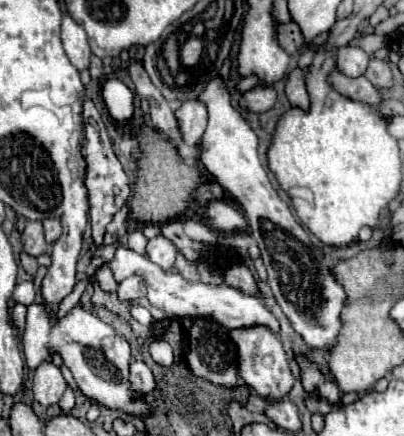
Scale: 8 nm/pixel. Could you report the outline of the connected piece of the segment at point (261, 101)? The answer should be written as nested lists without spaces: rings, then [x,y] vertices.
[[[261,84],[249,92],[243,94],[241,98],[241,106],[245,106],[247,110],[251,112],[267,112],[273,108],[275,104],[275,98],[277,98],[277,92],[273,90],[273,86],[267,86],[267,84]]]

